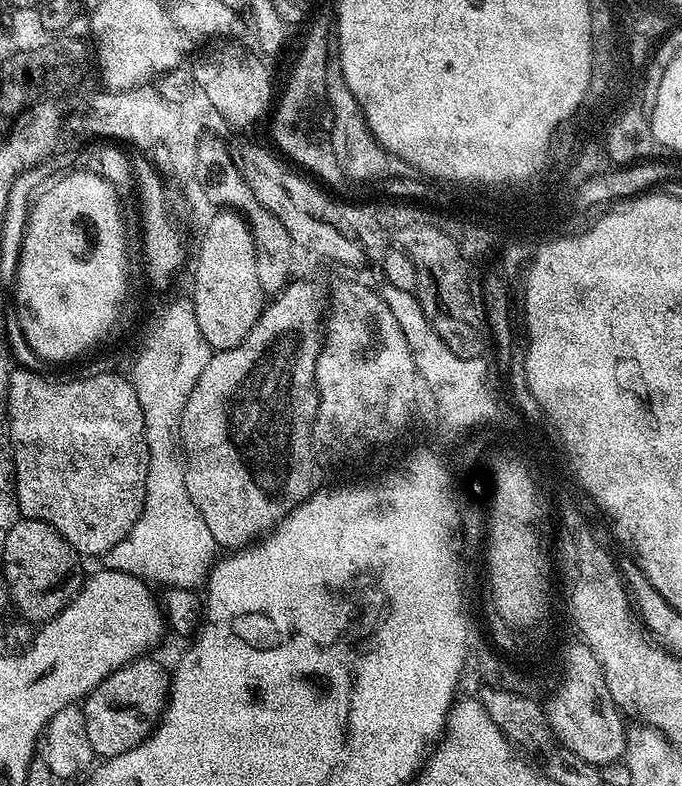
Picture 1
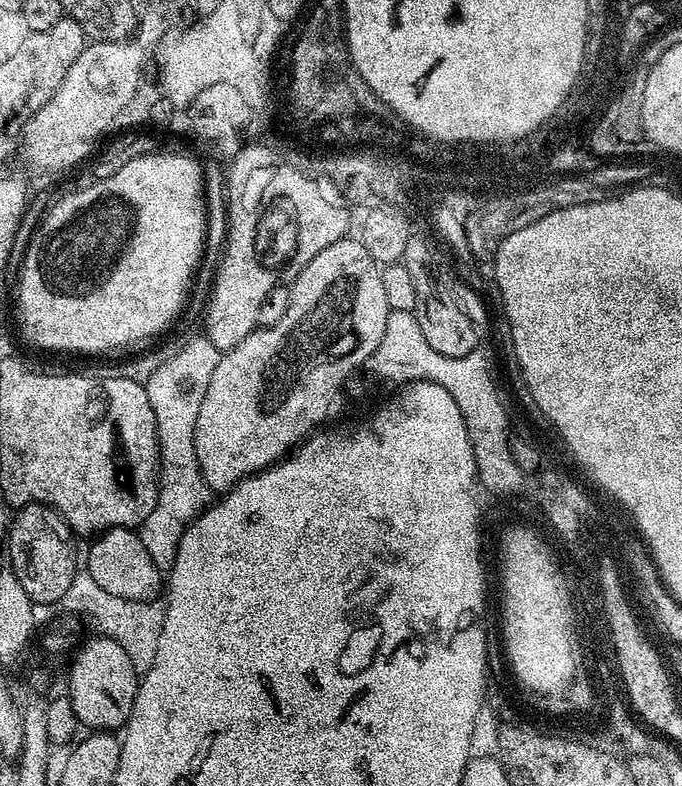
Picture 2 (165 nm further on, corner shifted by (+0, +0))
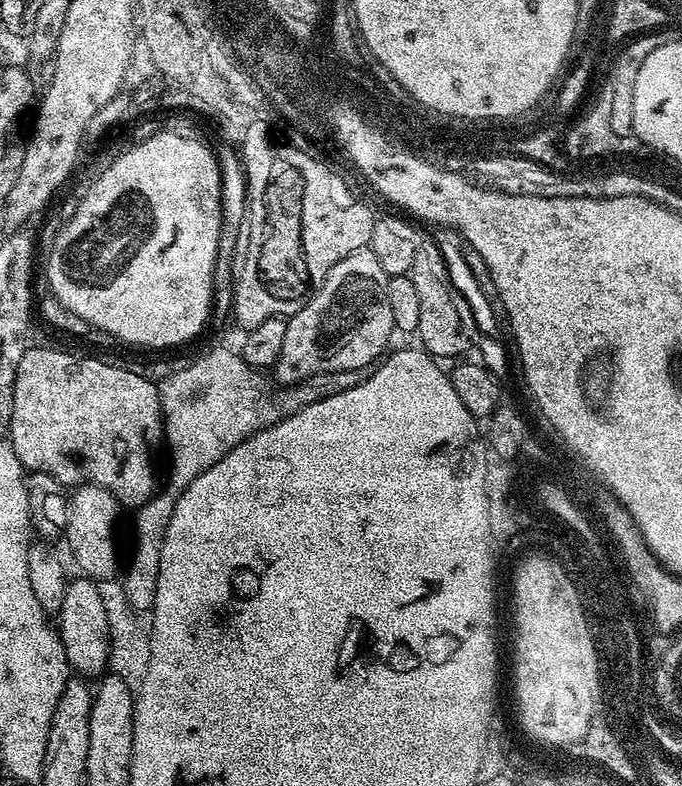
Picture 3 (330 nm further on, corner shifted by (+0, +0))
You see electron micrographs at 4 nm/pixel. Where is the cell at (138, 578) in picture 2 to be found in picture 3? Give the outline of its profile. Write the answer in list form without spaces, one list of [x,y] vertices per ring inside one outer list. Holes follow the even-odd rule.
[[[97,484],[77,485],[68,496],[64,542],[67,542],[71,556],[87,579],[108,582],[115,577],[118,556],[114,528],[121,510],[119,501]]]

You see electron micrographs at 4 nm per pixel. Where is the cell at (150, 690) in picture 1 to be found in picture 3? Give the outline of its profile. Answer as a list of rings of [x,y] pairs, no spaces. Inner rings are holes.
[[[74,579],[67,585],[65,597],[58,613],[60,641],[66,650],[69,669],[84,678],[99,677],[109,667],[108,619],[106,606],[100,593],[101,585],[93,579]]]

